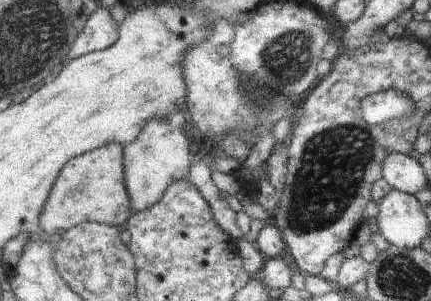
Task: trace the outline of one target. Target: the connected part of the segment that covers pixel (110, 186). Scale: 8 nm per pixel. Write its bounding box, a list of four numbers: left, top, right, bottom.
[42,141,134,235]

